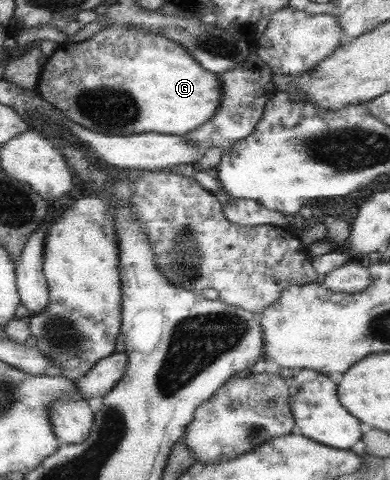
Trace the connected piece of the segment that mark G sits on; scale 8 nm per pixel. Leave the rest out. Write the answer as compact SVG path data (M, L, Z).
M112 24L88 40L58 44L56 51L43 64L35 90L42 100L58 110L62 120L105 136L145 133L185 136L209 122L222 103L219 75L202 67L180 43L132 25Z

